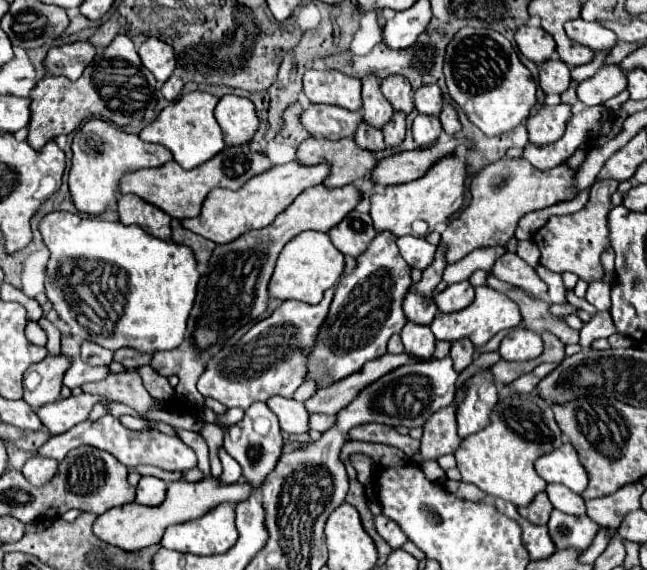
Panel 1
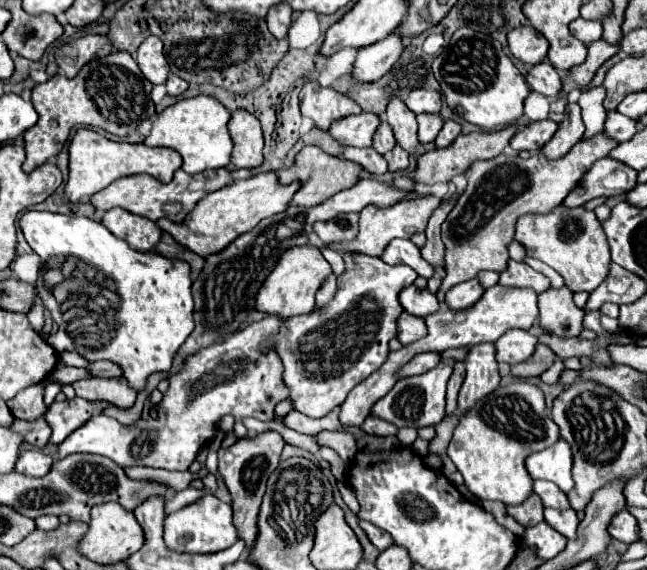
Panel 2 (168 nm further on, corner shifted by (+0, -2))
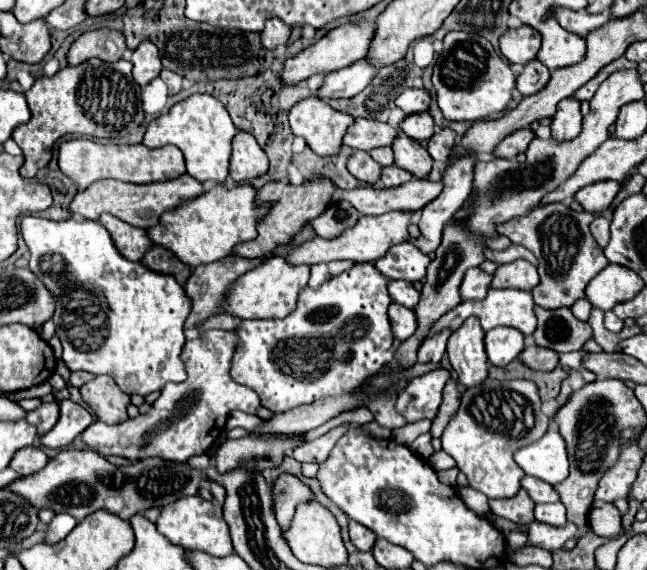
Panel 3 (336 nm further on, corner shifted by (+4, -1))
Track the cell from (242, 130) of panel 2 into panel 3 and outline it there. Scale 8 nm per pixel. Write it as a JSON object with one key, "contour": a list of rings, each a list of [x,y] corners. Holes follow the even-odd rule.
{"contour":[[[238,132],[232,140],[232,162],[230,176],[234,182],[242,184],[268,172],[268,156],[258,146],[256,138],[248,132]]]}

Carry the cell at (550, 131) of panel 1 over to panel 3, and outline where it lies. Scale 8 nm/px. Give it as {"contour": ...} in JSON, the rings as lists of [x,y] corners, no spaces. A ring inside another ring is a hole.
{"contour":[[[522,128],[522,130],[516,130],[512,134],[508,134],[496,148],[494,148],[494,156],[498,158],[516,158],[520,152],[526,152],[528,144],[532,142],[534,138],[534,132],[530,128]]]}

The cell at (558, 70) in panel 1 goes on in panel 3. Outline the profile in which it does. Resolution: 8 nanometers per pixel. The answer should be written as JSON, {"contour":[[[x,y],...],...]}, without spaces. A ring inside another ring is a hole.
{"contour":[[[530,60],[522,74],[516,78],[516,88],[520,90],[522,96],[530,96],[530,94],[536,94],[540,92],[550,80],[550,72],[544,64],[540,64],[538,60]]]}

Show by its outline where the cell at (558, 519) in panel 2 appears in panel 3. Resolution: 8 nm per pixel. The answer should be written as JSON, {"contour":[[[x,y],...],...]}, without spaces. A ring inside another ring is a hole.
{"contour":[[[560,502],[554,504],[536,504],[534,508],[534,518],[544,524],[552,526],[564,526],[566,524],[566,510]]]}

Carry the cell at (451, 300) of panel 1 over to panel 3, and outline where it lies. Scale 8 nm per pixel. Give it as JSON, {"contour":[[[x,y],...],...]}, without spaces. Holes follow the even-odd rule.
{"contour":[[[470,268],[460,286],[462,300],[482,300],[490,288],[490,282],[492,274],[482,272],[480,268]]]}

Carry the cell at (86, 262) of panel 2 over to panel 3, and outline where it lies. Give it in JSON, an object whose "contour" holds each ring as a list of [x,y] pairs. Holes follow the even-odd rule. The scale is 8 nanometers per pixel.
{"contour":[[[24,216],[22,238],[30,250],[30,268],[56,296],[54,324],[62,342],[62,362],[68,370],[86,370],[90,374],[108,374],[116,380],[122,392],[148,396],[162,390],[166,382],[184,382],[186,370],[180,360],[184,346],[184,320],[190,314],[190,300],[184,288],[166,274],[154,274],[140,262],[130,262],[120,256],[112,238],[100,222],[92,220],[62,220],[52,222],[36,216]]]}

